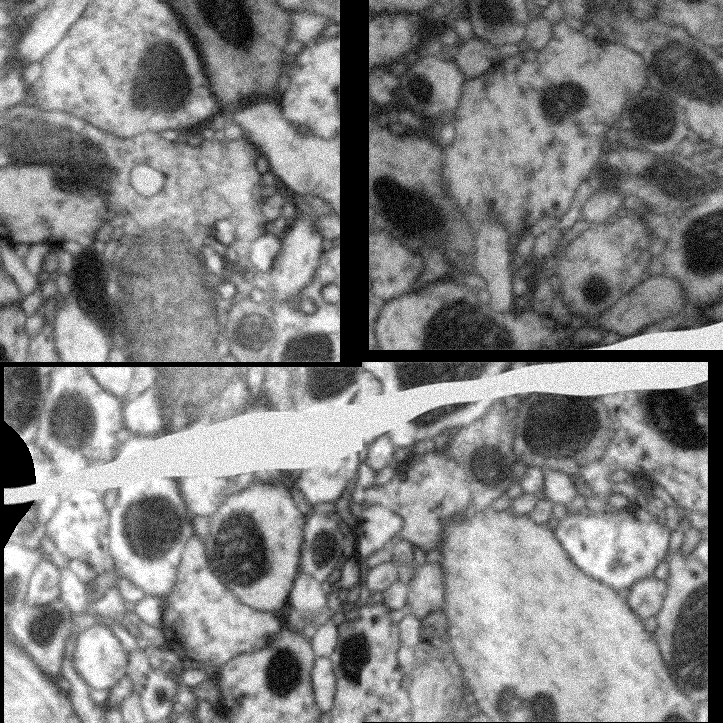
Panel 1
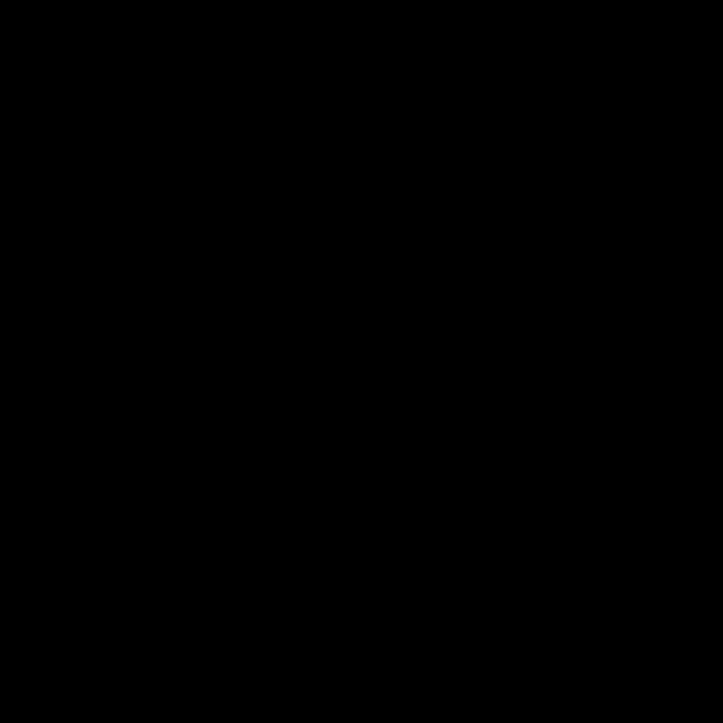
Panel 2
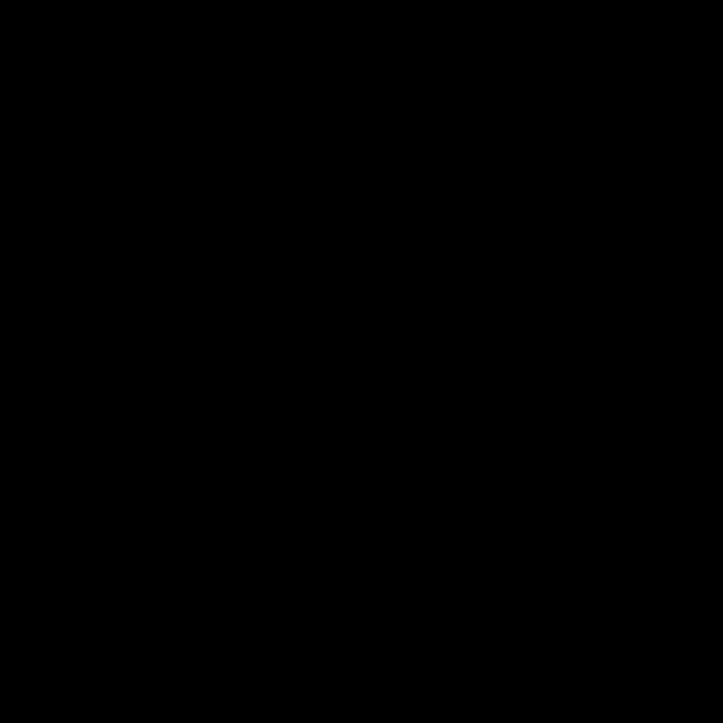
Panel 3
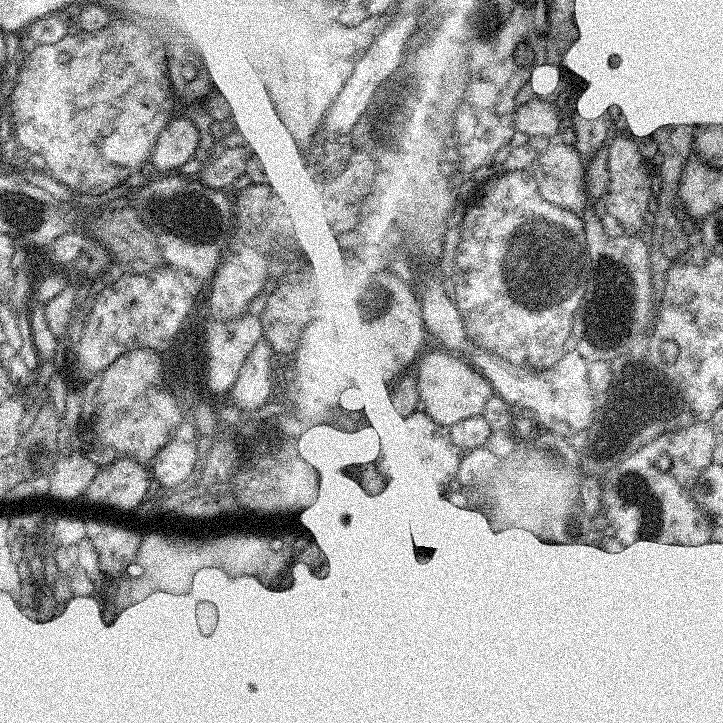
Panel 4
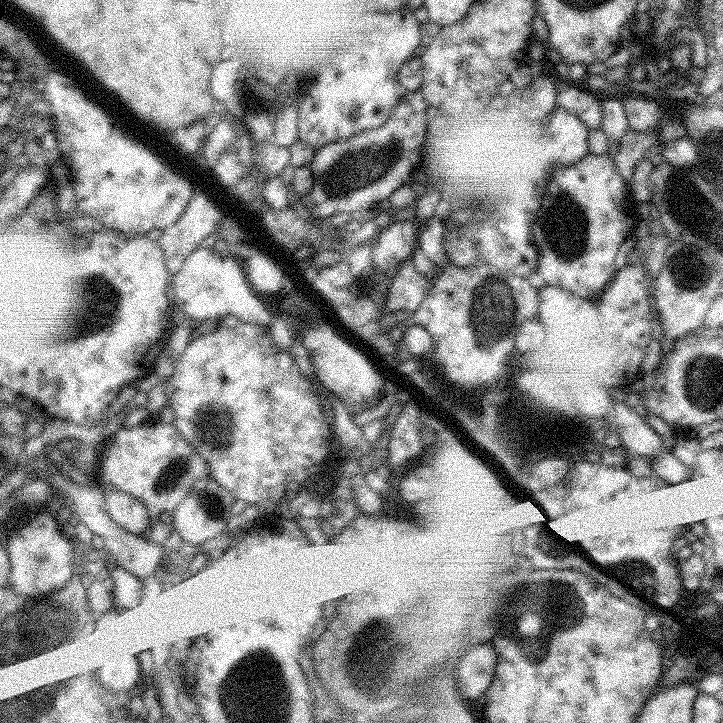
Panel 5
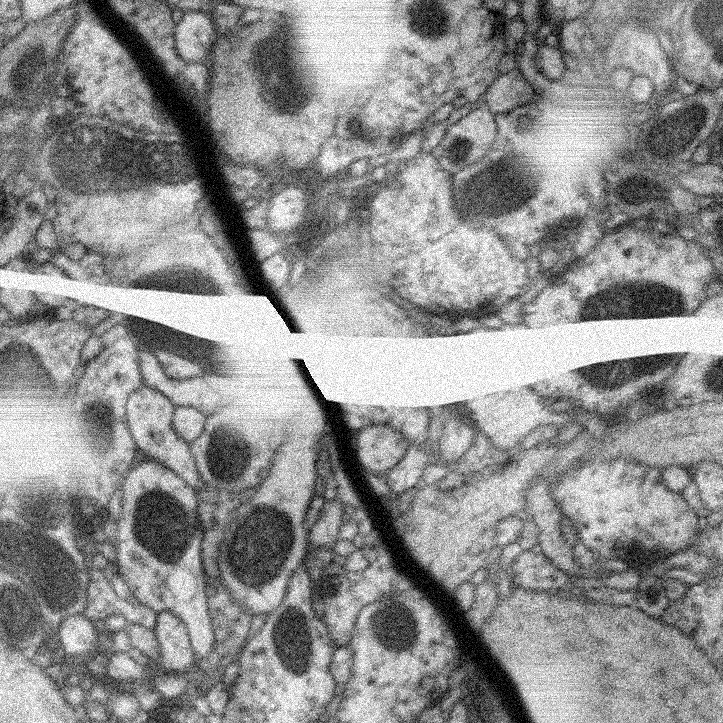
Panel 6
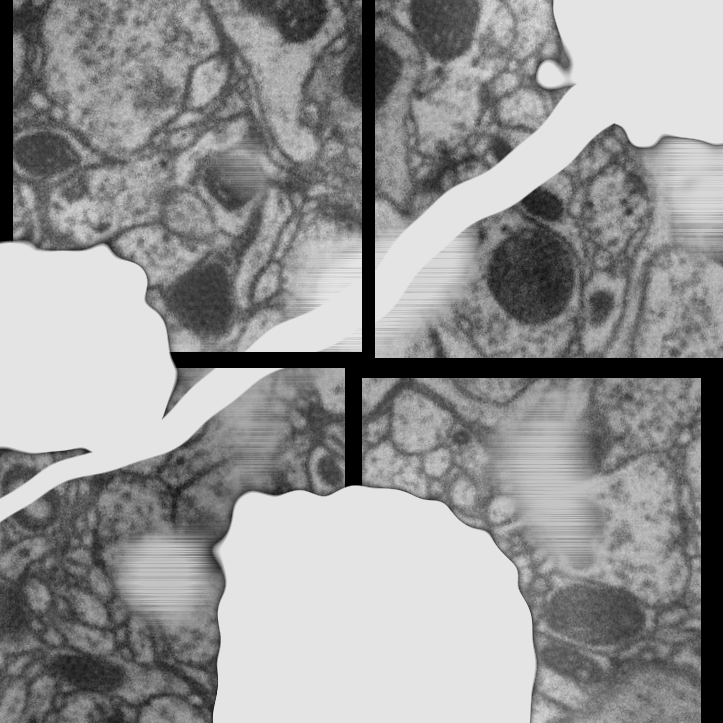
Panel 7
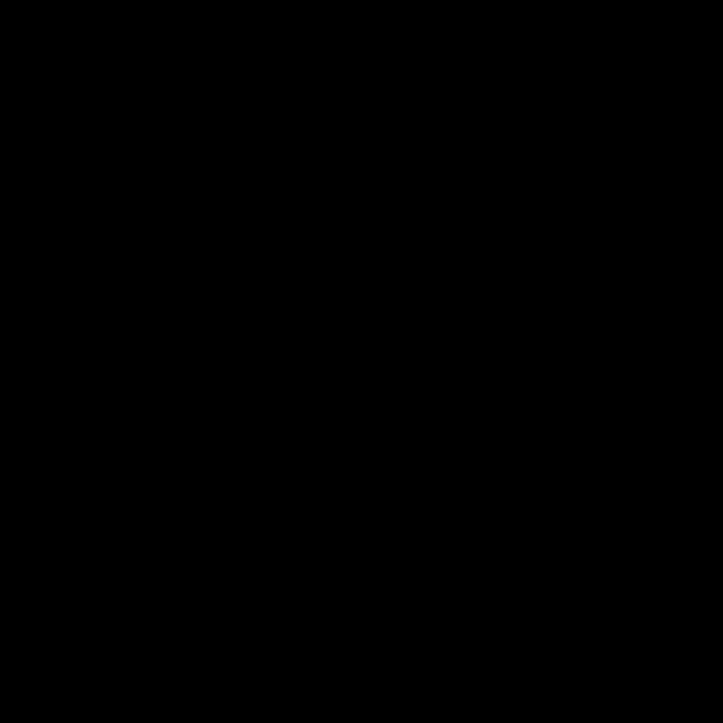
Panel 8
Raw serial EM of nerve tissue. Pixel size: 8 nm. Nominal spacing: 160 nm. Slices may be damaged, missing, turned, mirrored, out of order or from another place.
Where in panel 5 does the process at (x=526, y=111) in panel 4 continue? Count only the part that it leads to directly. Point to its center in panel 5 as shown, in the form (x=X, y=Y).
(x=130, y=514)

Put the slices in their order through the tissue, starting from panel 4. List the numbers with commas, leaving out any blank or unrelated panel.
4, 7, 5, 6, 1

